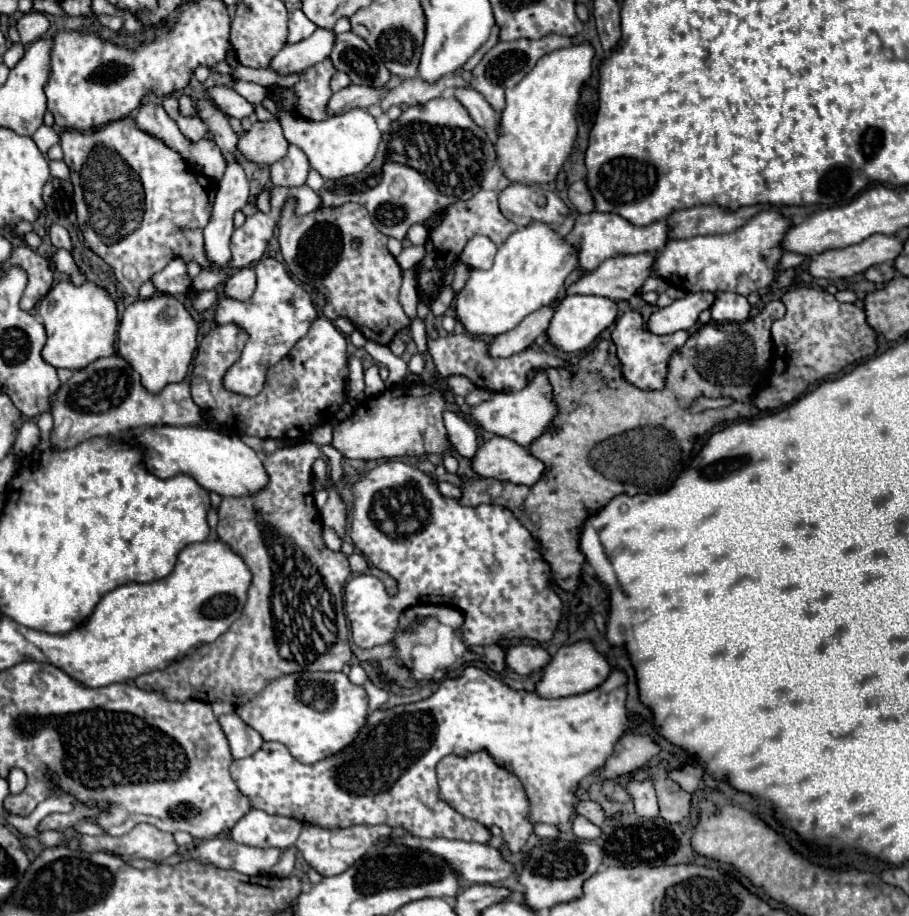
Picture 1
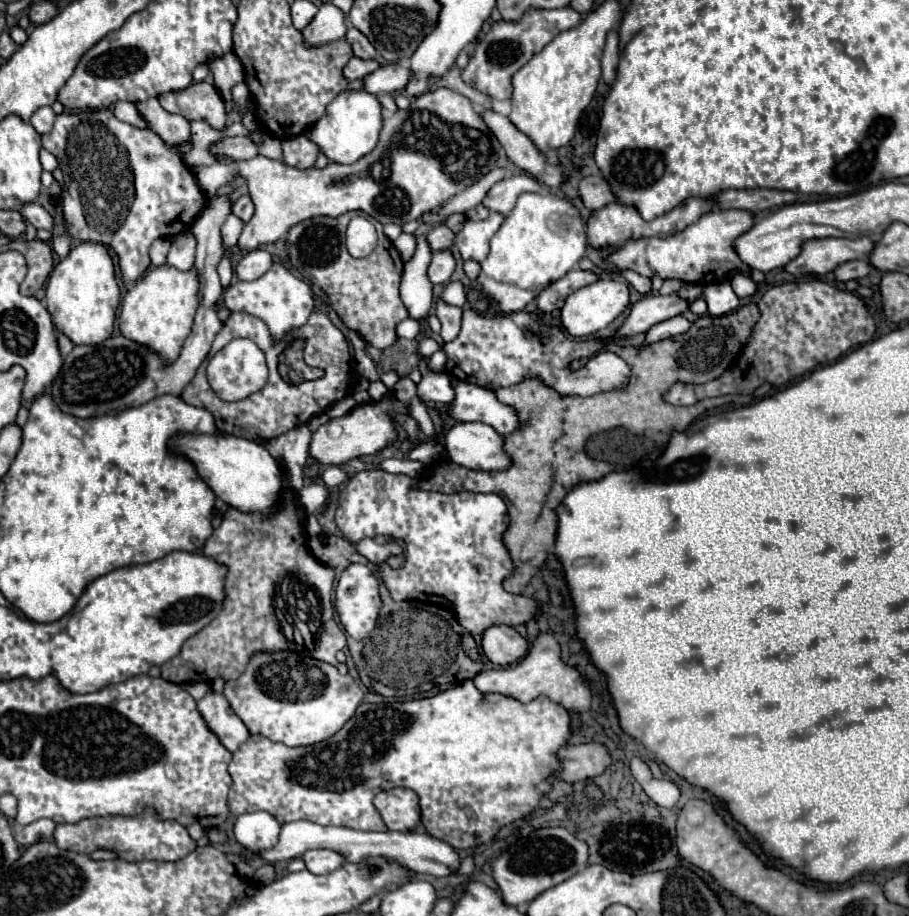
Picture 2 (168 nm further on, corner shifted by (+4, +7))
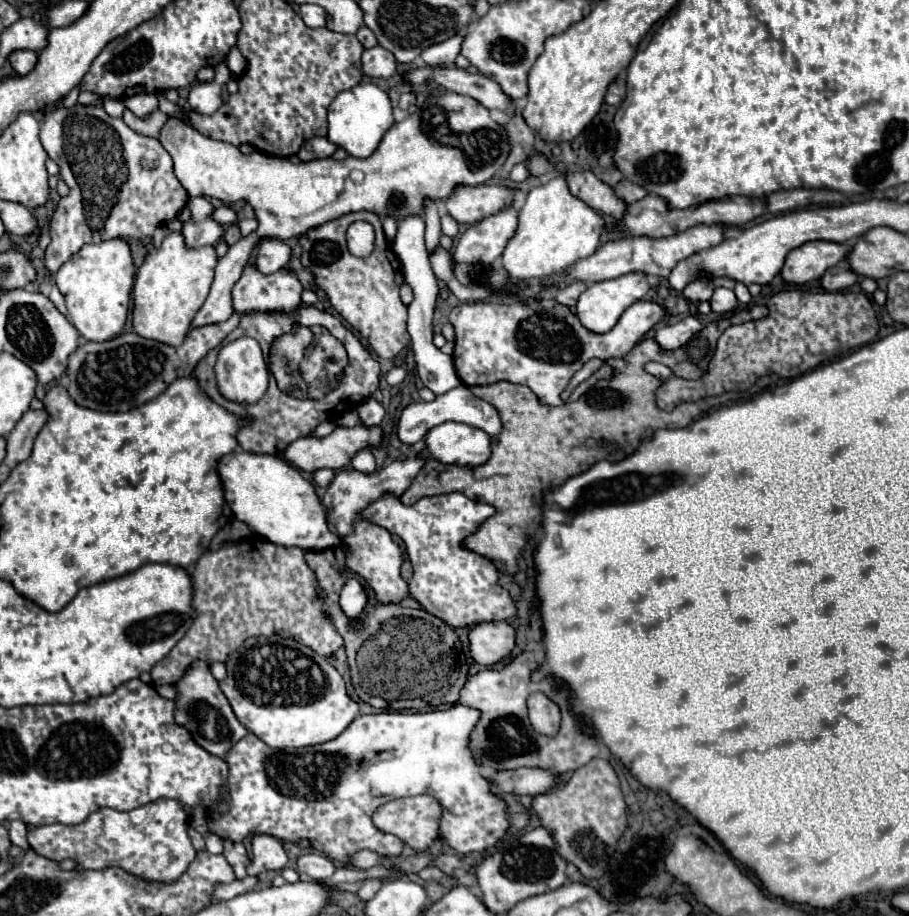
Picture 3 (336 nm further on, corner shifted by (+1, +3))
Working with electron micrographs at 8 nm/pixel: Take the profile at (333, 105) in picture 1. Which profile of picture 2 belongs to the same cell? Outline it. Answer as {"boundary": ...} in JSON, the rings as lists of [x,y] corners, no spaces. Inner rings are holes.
{"boundary":[[[400,65],[378,67],[376,71],[372,71],[364,77],[364,91],[368,91],[370,95],[402,91],[406,87],[406,83],[410,81],[410,77],[412,77],[410,69],[404,69]]]}

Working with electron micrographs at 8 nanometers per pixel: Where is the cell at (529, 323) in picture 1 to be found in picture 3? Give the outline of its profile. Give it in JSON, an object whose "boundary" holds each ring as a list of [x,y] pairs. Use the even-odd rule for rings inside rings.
{"boundary":[[[575,281],[575,283],[571,283],[571,285],[563,287],[563,289],[557,289],[557,291],[555,291],[555,299],[557,299],[559,303],[575,309],[575,303],[577,303],[579,295],[585,291],[585,287],[587,287],[587,285],[585,285],[583,281]]]}

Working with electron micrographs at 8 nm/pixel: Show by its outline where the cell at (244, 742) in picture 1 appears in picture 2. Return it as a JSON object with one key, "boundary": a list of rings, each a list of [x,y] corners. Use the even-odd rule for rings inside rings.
{"boundary":[[[210,691],[198,701],[198,709],[228,751],[236,753],[238,747],[250,739],[248,727],[240,721],[240,717],[236,717],[224,695]]]}

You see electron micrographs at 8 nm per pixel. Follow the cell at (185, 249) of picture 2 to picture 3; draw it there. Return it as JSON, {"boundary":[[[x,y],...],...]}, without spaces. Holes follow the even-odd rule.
{"boundary":[[[189,197],[187,207],[191,209],[191,219],[183,223],[183,235],[185,235],[187,245],[195,245],[195,247],[199,247],[199,245],[217,245],[223,237],[223,227],[221,227],[221,223],[217,223],[213,219],[215,207],[211,205],[211,201],[205,199],[205,197]]]}

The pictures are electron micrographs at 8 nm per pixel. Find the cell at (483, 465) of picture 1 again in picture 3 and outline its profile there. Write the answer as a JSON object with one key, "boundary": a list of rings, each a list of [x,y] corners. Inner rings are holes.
{"boundary":[[[453,421],[433,427],[425,435],[425,445],[431,457],[447,465],[481,465],[483,461],[487,461],[487,457],[491,457],[491,439],[487,433],[483,433],[481,429],[471,429],[469,425],[463,425],[463,423],[453,423]]]}

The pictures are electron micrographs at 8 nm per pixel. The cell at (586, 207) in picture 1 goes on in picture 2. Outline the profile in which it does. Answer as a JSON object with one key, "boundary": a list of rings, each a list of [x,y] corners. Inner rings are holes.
{"boundary":[[[600,175],[584,177],[578,183],[578,193],[580,193],[580,199],[582,199],[584,207],[590,209],[590,211],[600,209],[600,207],[604,207],[604,205],[614,201],[612,191],[608,189],[608,183]]]}

